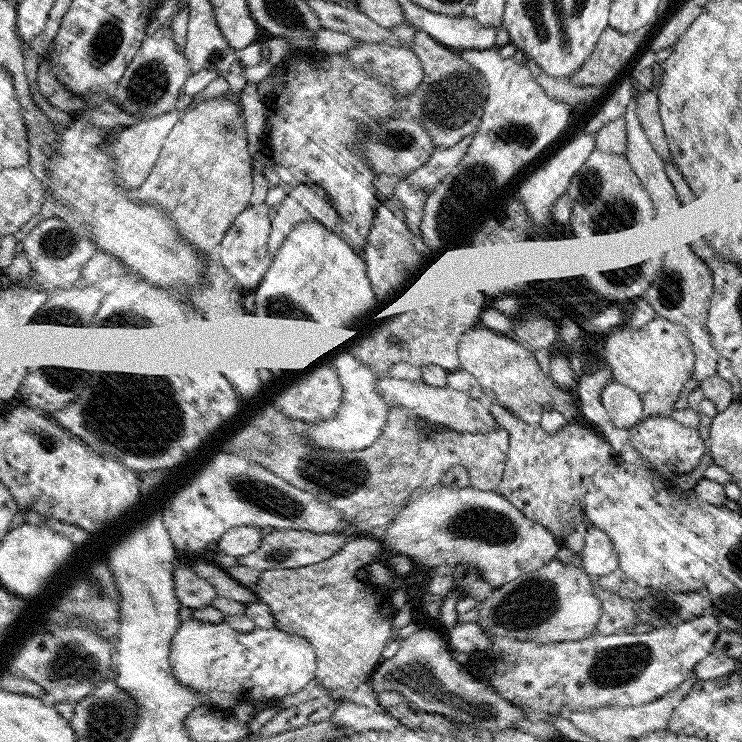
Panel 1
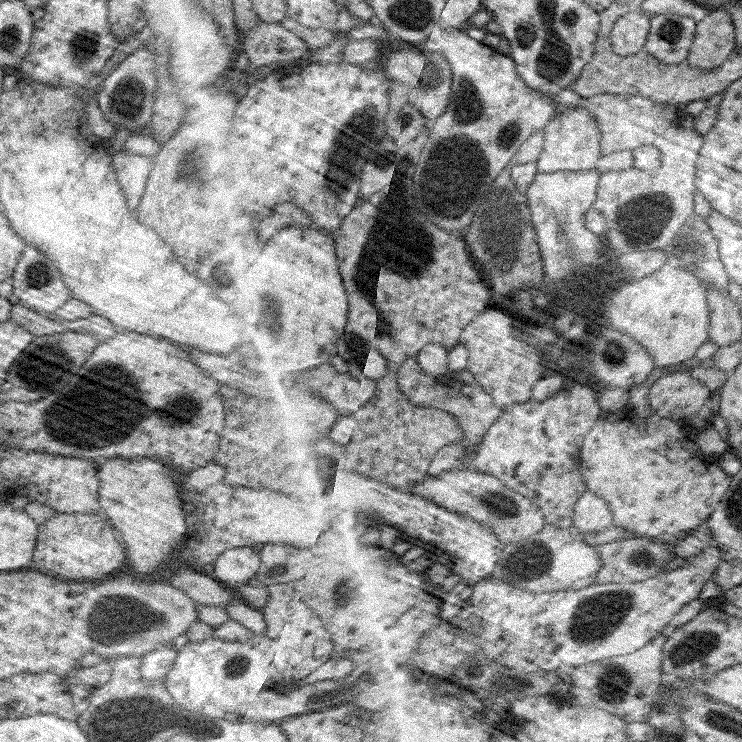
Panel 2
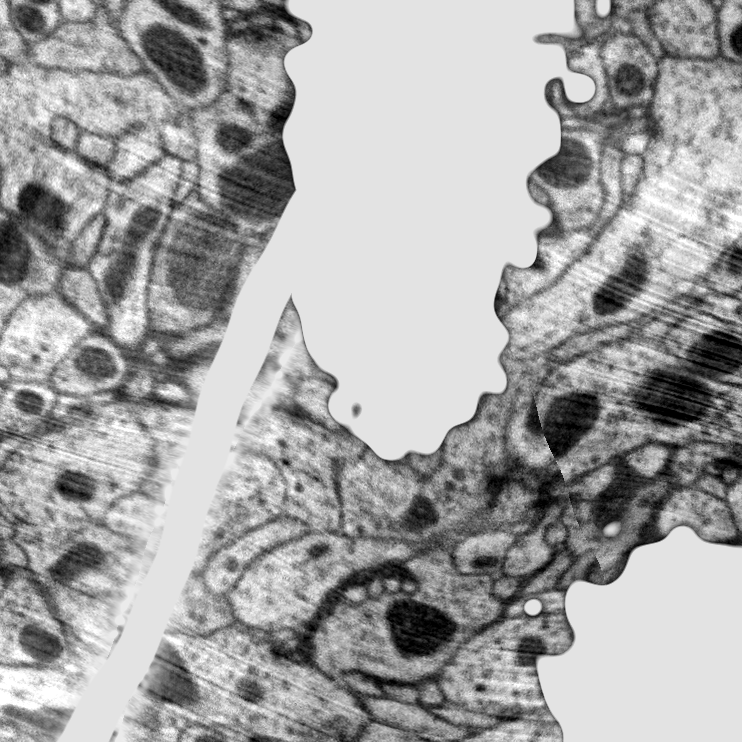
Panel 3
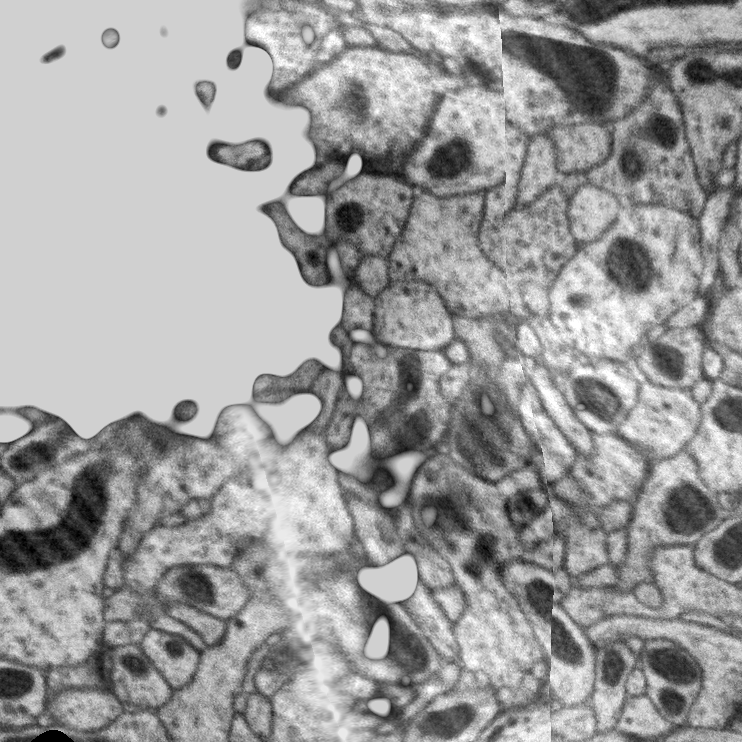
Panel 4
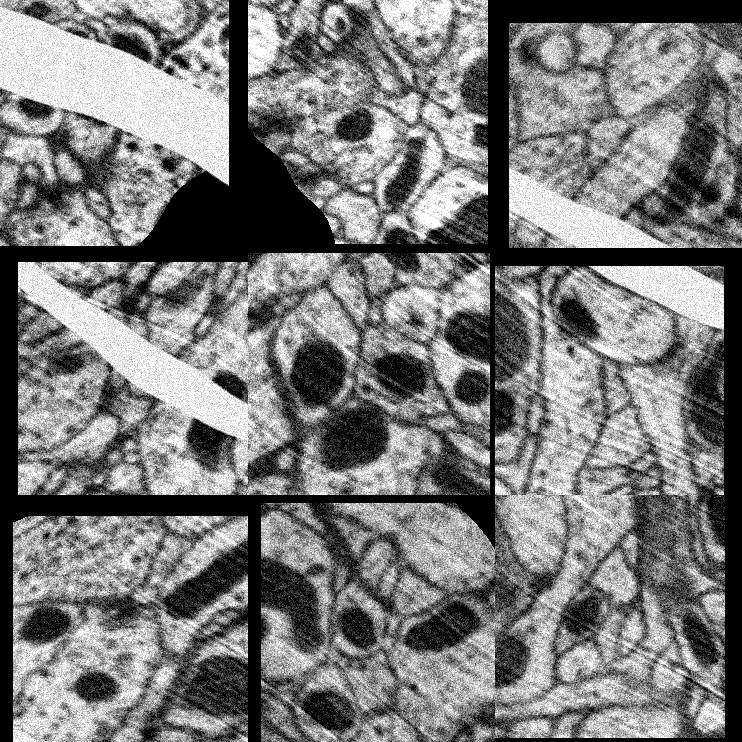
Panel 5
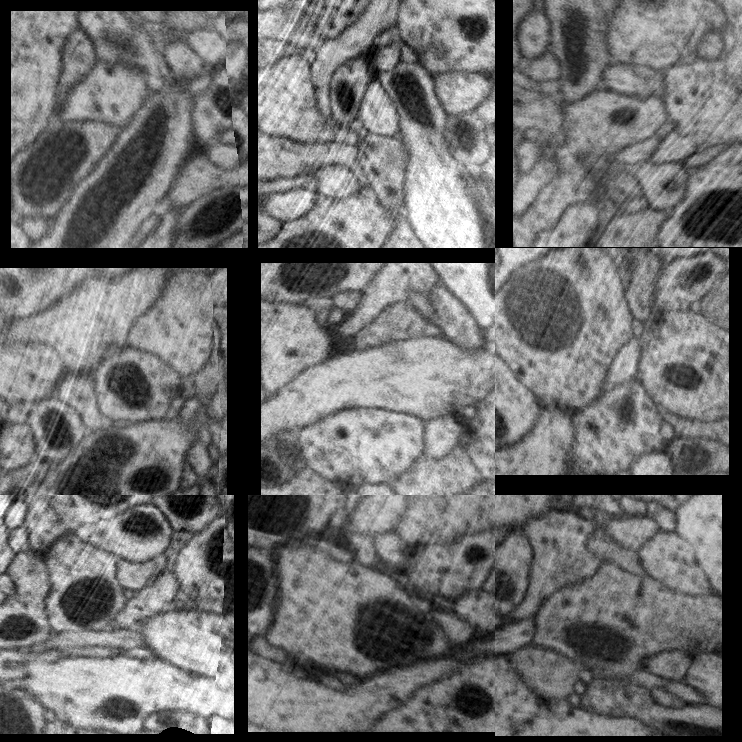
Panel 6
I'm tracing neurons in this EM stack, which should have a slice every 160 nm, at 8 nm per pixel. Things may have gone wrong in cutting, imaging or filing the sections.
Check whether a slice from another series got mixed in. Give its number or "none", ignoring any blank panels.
none

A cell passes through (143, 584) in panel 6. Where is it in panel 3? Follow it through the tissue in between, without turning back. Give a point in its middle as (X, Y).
(184, 606)

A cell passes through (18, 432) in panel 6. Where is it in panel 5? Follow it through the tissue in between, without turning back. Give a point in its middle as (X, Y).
(381, 553)

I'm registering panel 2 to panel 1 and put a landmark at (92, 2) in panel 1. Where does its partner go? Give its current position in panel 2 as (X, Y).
(66, 18)

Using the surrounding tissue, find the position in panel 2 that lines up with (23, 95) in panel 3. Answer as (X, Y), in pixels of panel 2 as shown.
(671, 125)

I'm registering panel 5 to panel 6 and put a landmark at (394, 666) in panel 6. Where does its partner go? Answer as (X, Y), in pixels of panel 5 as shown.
(191, 664)

